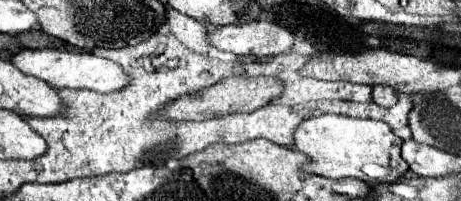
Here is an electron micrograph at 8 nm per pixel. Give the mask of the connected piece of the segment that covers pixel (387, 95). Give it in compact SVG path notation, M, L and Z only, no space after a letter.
M374 85L372 87L372 101L382 105L382 107L390 107L390 105L394 105L398 101L398 95L388 85Z

